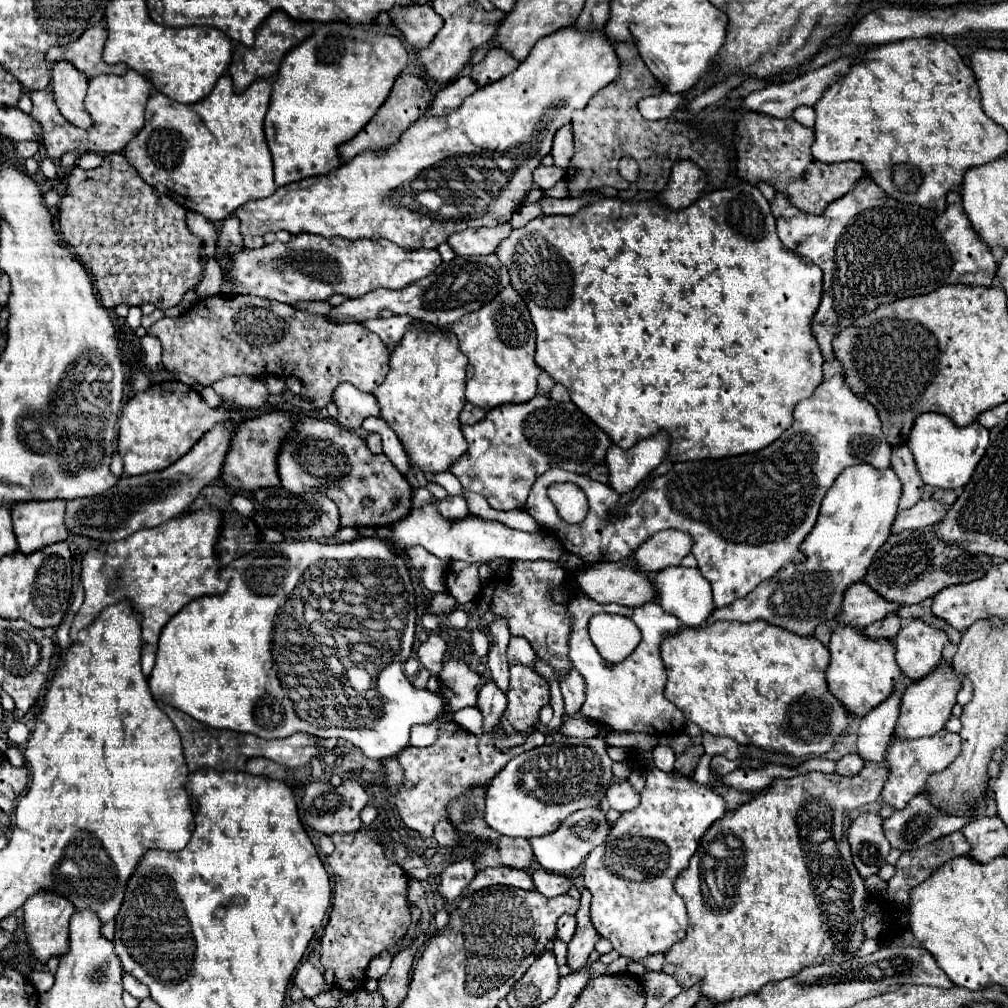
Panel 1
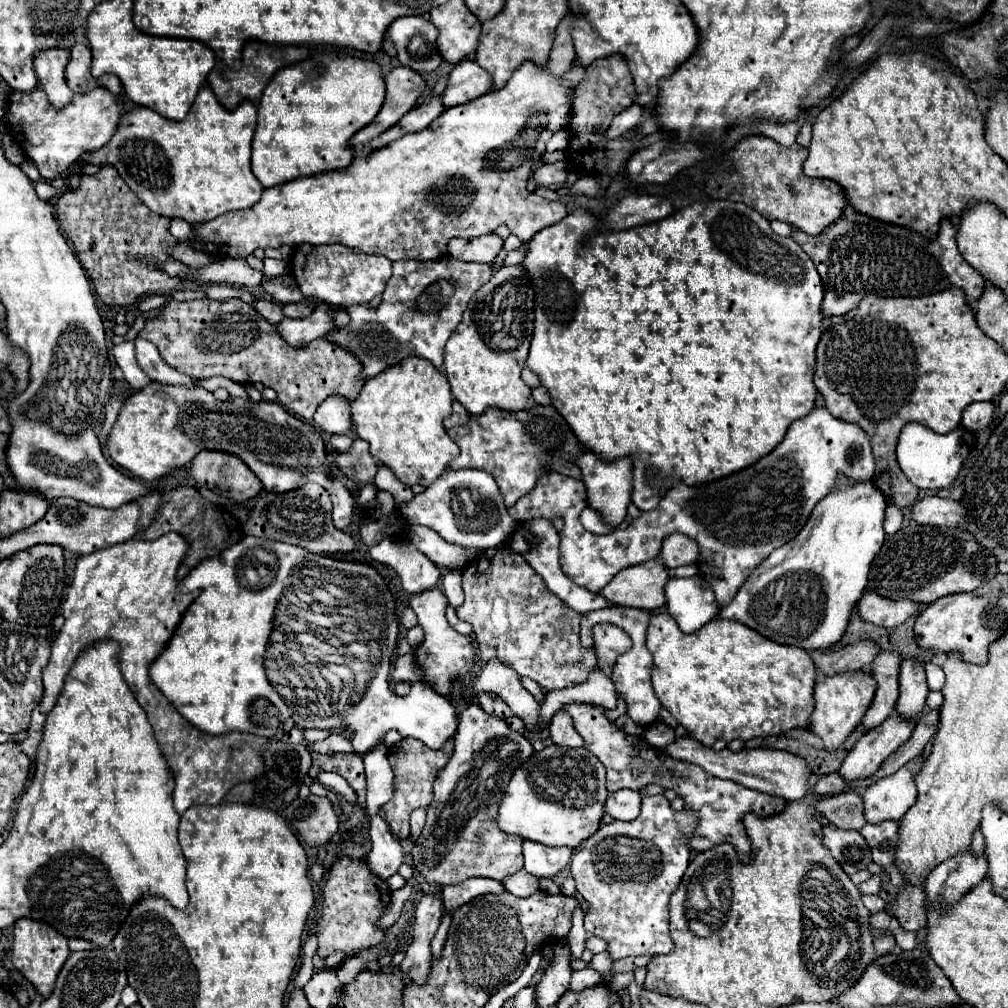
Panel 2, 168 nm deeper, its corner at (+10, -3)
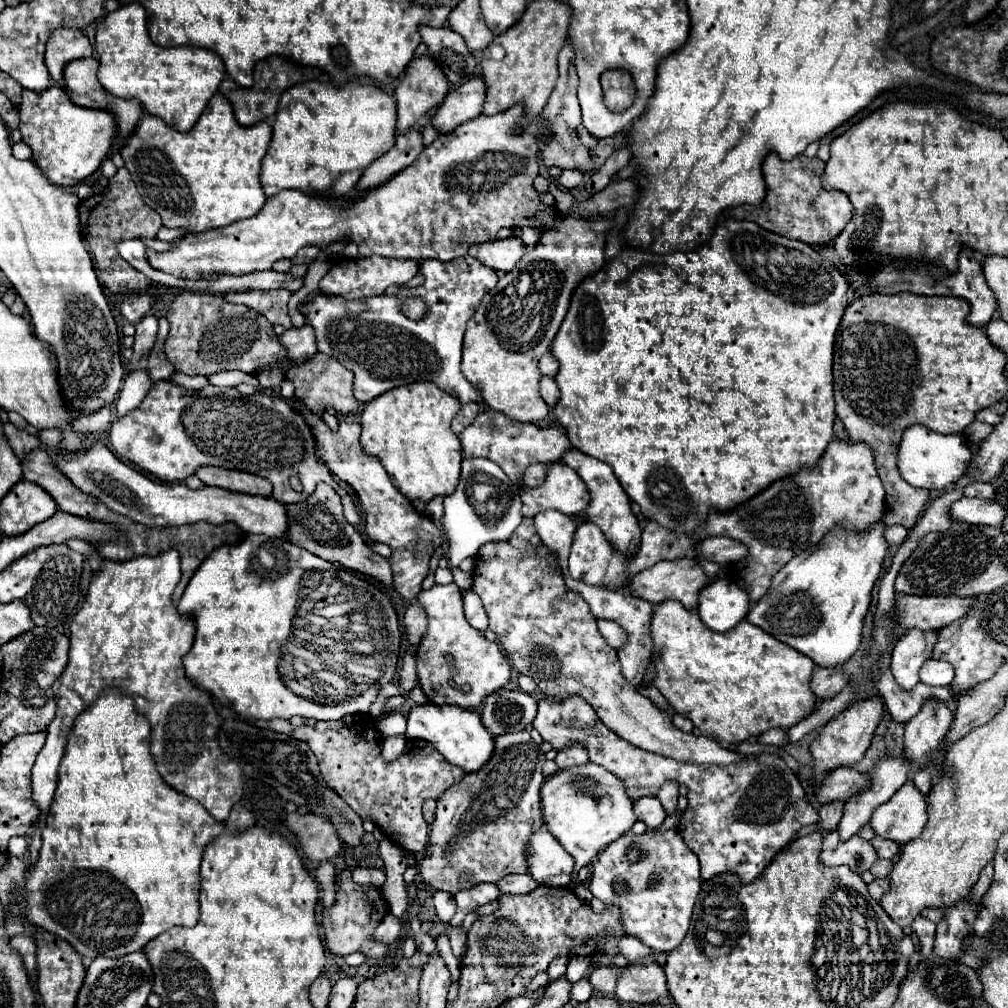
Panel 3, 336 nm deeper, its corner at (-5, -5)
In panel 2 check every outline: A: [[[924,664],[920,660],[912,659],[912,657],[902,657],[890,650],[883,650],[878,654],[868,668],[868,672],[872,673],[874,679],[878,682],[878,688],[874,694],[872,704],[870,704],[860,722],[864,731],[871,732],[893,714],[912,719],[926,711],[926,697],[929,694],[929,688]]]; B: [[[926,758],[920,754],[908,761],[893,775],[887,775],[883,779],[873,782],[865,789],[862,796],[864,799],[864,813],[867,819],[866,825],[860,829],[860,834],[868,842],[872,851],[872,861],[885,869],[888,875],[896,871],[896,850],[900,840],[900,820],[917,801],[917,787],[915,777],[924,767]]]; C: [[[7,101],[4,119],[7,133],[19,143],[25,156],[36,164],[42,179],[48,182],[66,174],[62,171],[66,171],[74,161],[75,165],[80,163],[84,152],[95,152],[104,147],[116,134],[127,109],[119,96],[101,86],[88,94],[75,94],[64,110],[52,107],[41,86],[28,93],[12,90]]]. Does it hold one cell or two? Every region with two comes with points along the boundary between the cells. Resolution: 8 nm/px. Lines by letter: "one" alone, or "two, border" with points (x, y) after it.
A: two, border (903, 657), (898, 667), (898, 696), (894, 707), (895, 713)
B: two, border (866, 822), (874, 823), (887, 819), (899, 822)
C: one

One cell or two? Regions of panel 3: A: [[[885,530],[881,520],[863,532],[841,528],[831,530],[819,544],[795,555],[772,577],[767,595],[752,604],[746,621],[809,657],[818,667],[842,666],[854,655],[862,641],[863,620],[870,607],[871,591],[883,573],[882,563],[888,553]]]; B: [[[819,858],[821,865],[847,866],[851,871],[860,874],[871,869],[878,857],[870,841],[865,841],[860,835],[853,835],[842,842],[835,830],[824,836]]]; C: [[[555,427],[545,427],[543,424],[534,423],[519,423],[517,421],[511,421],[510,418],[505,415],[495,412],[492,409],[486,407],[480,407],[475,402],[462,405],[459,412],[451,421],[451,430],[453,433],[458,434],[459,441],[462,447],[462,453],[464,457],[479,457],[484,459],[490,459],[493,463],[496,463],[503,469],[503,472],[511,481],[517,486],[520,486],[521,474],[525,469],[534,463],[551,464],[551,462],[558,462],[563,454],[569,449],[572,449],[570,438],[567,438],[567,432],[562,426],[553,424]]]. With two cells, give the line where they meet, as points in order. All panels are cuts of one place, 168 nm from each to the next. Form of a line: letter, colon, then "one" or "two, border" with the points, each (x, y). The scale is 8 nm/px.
A: one
B: one
C: two, border (481, 407), (474, 419), (458, 434)

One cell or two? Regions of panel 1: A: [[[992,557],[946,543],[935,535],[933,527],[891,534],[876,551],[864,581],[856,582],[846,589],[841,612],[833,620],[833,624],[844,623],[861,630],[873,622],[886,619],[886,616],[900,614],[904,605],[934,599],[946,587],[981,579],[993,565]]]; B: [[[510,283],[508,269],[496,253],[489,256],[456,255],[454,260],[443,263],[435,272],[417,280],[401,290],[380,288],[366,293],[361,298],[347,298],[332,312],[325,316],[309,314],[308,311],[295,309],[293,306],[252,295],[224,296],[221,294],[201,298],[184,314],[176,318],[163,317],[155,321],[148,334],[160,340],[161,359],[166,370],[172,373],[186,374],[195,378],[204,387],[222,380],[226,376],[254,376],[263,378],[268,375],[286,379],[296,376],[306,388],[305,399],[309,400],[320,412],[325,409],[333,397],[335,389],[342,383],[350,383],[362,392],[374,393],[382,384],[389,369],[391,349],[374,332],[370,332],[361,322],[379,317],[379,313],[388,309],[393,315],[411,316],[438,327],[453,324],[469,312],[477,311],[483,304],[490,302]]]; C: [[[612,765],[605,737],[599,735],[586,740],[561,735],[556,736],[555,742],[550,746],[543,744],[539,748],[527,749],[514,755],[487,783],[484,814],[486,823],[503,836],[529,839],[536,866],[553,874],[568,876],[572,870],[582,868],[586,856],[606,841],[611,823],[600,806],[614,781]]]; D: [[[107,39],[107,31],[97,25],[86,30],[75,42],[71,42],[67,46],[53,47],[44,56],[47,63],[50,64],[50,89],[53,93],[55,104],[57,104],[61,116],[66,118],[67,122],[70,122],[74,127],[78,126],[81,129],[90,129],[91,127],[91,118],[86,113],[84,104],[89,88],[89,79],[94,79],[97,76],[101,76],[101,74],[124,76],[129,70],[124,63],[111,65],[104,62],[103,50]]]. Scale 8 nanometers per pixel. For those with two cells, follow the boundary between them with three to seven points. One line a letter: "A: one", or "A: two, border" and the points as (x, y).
A: two, border (862, 581), (865, 581), (887, 599), (895, 601), (901, 606)
B: two, border (325, 318), (334, 322), (360, 323)
C: two, border (599, 807), (578, 810), (572, 813), (554, 831), (528, 838)
D: two, border (50, 64), (54, 61), (66, 59), (88, 79)

